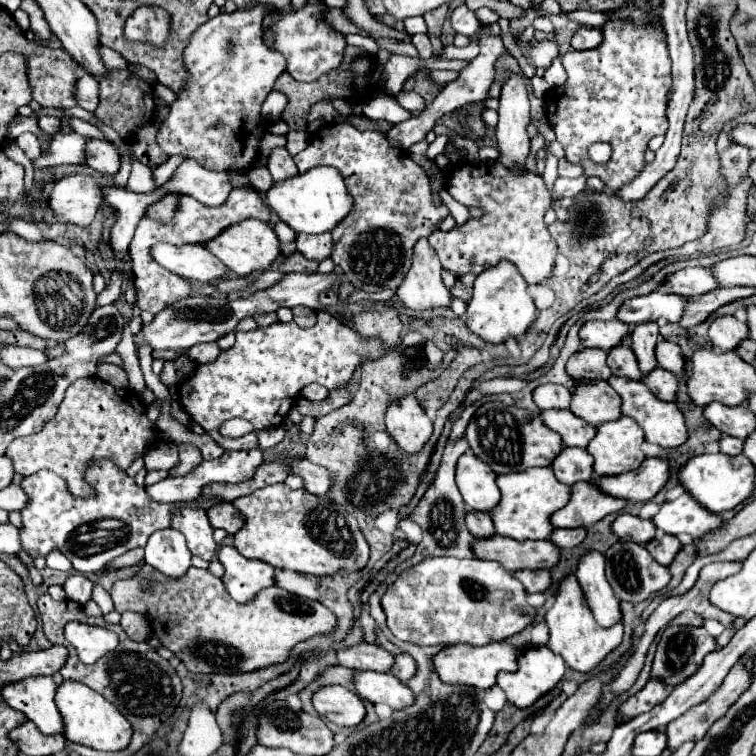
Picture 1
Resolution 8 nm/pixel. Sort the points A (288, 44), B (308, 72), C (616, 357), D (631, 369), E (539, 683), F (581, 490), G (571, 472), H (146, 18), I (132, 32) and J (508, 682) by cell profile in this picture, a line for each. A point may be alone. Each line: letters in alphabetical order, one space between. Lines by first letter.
A B
C D
E J
F
G
H I

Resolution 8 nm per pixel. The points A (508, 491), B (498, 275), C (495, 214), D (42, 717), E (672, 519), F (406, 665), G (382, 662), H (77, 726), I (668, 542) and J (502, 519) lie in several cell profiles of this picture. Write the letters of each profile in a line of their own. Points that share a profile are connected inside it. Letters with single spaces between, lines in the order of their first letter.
A J
B
C
D
E
F
G
H
I

